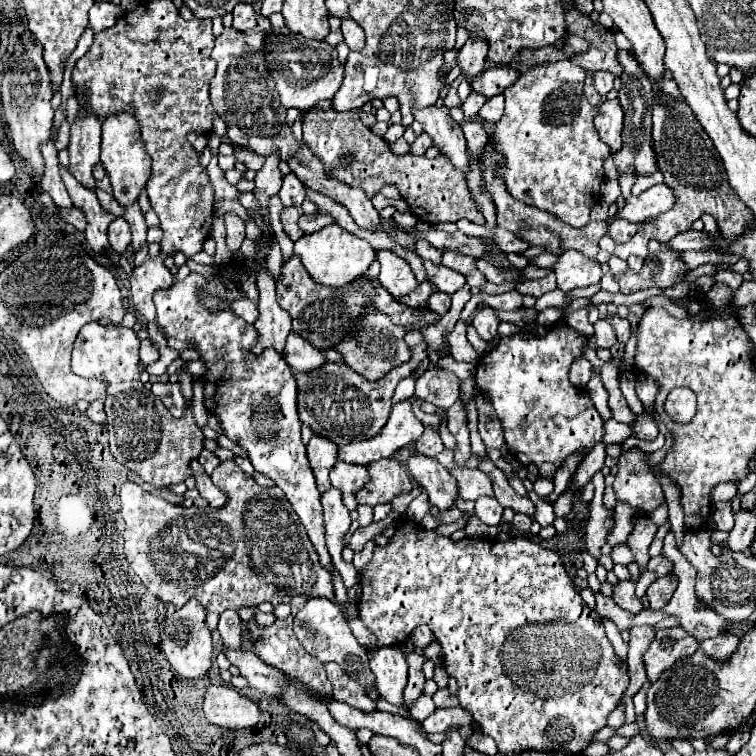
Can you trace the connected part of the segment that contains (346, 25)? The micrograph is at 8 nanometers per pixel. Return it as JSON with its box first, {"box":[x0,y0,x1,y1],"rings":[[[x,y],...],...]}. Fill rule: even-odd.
{"box":[342,16,364,50],"rings":[[[350,16],[342,18],[342,34],[350,50],[360,50],[364,46],[364,30]]]}

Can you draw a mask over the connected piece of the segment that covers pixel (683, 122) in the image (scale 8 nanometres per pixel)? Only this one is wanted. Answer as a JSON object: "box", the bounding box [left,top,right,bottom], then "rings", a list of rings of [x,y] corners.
{"box":[600,100,752,260],"rings":[[[656,100],[652,122],[654,122],[652,138],[654,138],[654,148],[658,156],[658,166],[664,172],[664,182],[676,188],[676,204],[672,210],[662,214],[662,218],[656,216],[646,228],[640,228],[632,236],[632,240],[618,244],[606,234],[600,240],[600,248],[622,260],[626,260],[630,254],[646,259],[649,256],[648,240],[650,238],[658,238],[660,244],[666,244],[676,234],[690,230],[692,220],[698,220],[702,212],[708,212],[716,218],[720,232],[726,238],[738,236],[752,220],[752,212],[748,206],[742,204],[736,192],[732,192],[726,180],[724,166],[720,164],[720,154],[716,152],[716,148],[712,148],[712,140],[708,138],[704,128],[700,128],[700,122],[696,120],[688,104],[678,102],[678,100],[668,100],[668,108],[664,108]]]}

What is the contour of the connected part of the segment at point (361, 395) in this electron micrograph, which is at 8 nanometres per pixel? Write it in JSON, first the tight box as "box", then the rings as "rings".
{"box":[294,332,428,446],"rings":[[[410,332],[404,338],[408,340],[408,348],[412,354],[410,360],[392,368],[384,378],[376,382],[368,382],[350,366],[334,364],[334,362],[324,364],[324,368],[318,368],[316,372],[310,372],[308,376],[300,376],[300,372],[296,372],[294,376],[298,382],[300,420],[310,424],[314,434],[332,438],[338,446],[346,446],[350,442],[360,442],[360,440],[368,440],[376,436],[388,422],[390,408],[392,408],[392,394],[394,394],[396,384],[402,378],[410,376],[412,370],[420,364],[420,360],[428,356],[424,348],[424,340],[420,340],[420,332]]]}

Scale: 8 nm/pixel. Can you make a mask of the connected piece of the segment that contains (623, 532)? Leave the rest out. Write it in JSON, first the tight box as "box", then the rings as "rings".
{"box":[606,502,636,546],"rings":[[[617,502],[614,516],[615,524],[612,526],[612,530],[608,532],[608,536],[606,536],[606,544],[614,546],[614,544],[626,542],[628,534],[630,534],[634,528],[635,518],[636,513],[628,504]]]}

